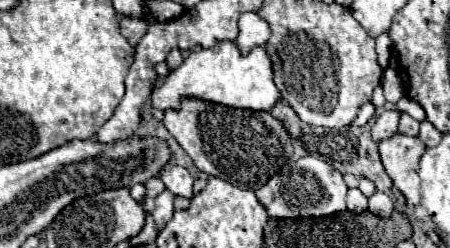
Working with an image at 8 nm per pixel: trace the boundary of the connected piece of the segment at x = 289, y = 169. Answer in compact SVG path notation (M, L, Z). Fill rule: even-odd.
M304 156L298 158L290 164L284 164L278 174L274 174L262 188L258 188L254 194L258 196L258 202L266 208L268 218L318 218L318 216L328 216L346 210L346 190L348 186L344 184L344 178L338 170L334 170L328 162L316 156ZM304 180L316 180L316 186L320 188L322 196L314 196L314 188L304 186Z

